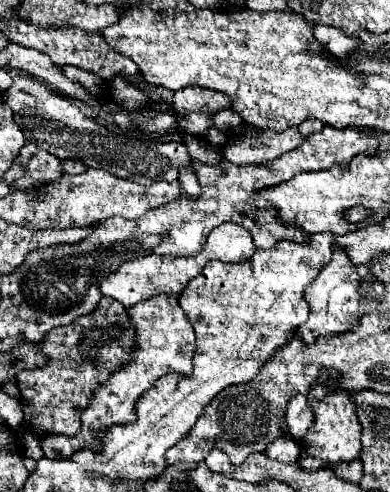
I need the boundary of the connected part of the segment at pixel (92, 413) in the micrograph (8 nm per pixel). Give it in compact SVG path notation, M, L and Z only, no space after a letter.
M154 296L142 304L136 304L128 310L134 328L138 330L138 350L132 354L128 366L122 366L118 374L114 372L110 380L100 386L94 392L94 402L86 408L82 414L82 430L80 434L68 438L68 436L46 436L42 438L42 450L44 456L56 458L56 456L70 456L80 448L92 448L94 452L100 452L96 438L92 436L98 428L108 428L112 424L124 424L132 422L136 418L134 414L134 402L142 392L152 388L154 380L168 374L168 372L180 372L190 374L192 368L192 356L194 356L194 330L188 322L184 310L178 306L178 296Z

